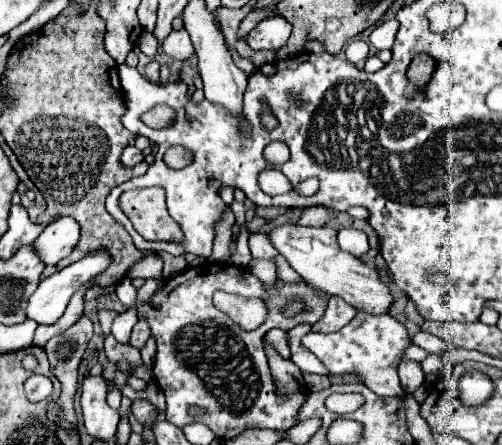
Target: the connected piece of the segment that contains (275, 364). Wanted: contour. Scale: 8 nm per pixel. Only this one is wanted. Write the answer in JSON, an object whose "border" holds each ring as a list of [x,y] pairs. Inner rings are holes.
{"border":[[[264,338],[264,352],[268,356],[268,364],[270,364],[270,370],[276,378],[276,384],[278,384],[278,390],[282,394],[290,394],[290,392],[296,392],[296,390],[302,390],[304,386],[304,378],[302,378],[302,372],[296,364],[292,364],[290,360],[282,360],[276,350],[272,350],[272,346],[268,346],[268,340]]]}

